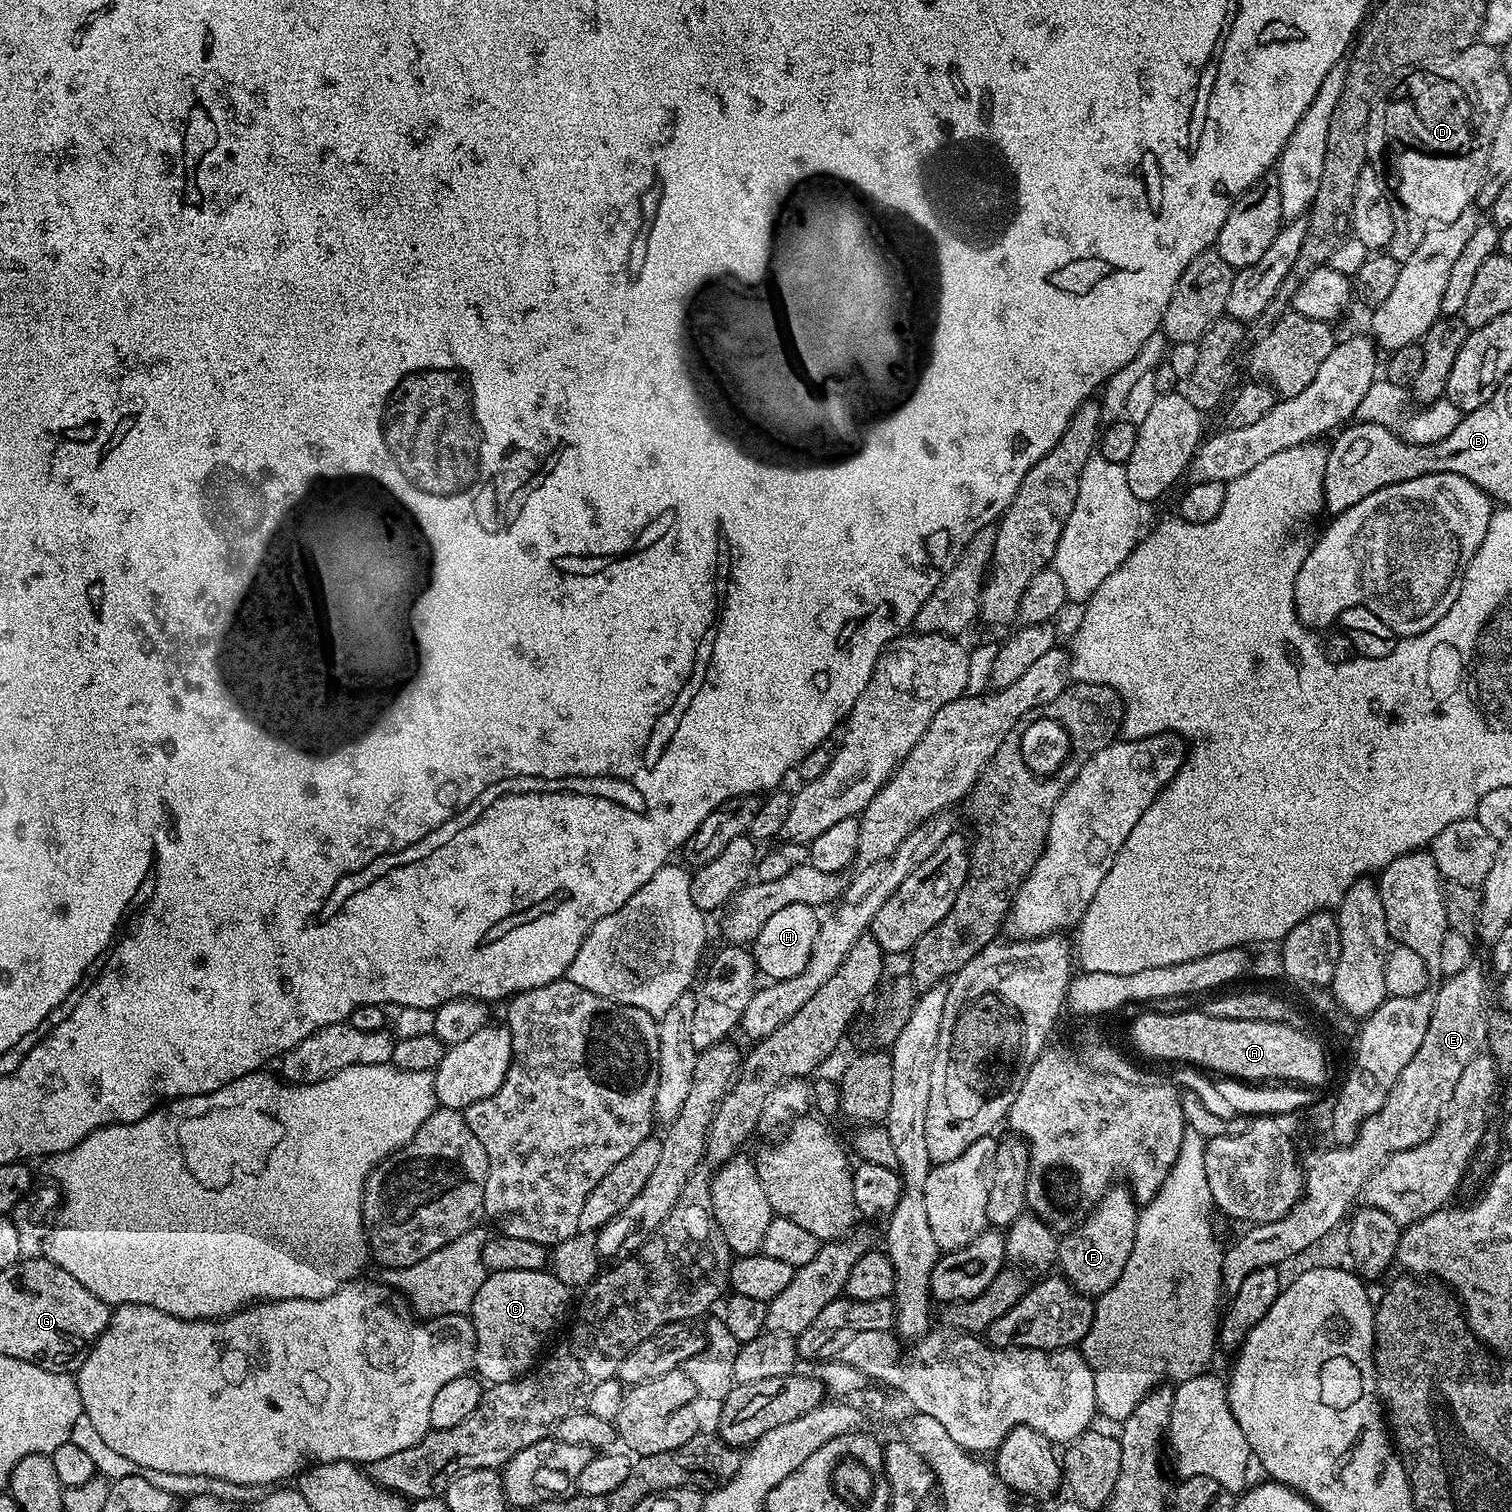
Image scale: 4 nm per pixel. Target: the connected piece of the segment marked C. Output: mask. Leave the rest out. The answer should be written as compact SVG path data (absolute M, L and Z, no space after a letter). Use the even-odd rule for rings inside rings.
M502 1270L485 1278L481 1289L474 1295L470 1319L476 1331L476 1363L474 1372L481 1381L489 1385L510 1382L524 1375L537 1363L544 1339L556 1328L556 1319L568 1304L570 1289L551 1271L543 1270Z

